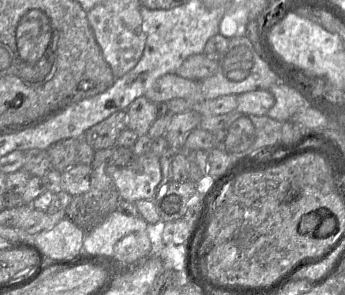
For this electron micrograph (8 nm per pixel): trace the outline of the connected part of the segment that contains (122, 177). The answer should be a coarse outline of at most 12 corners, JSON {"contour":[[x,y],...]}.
{"contour":[[139,136],[137,157],[112,173],[121,199],[155,198],[162,173],[152,141]]}

